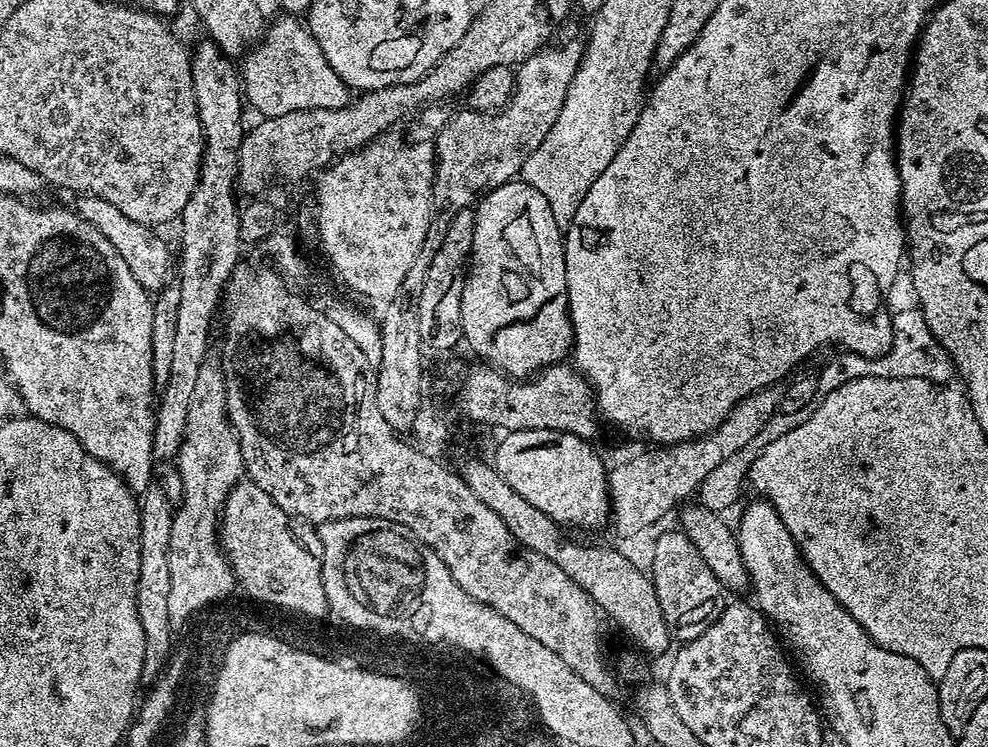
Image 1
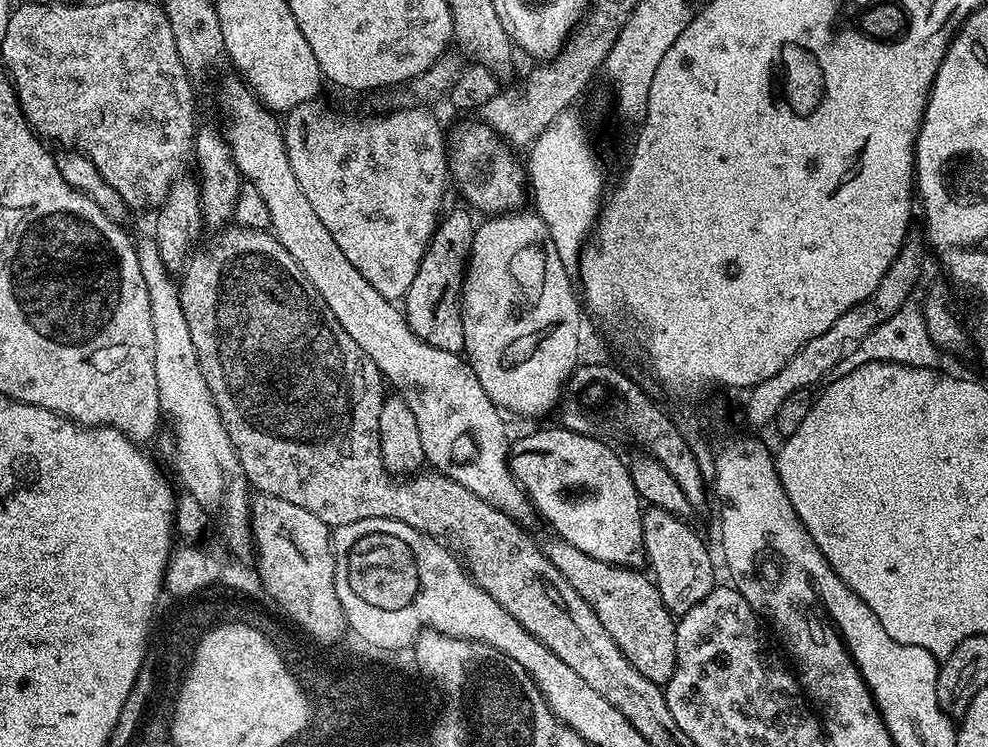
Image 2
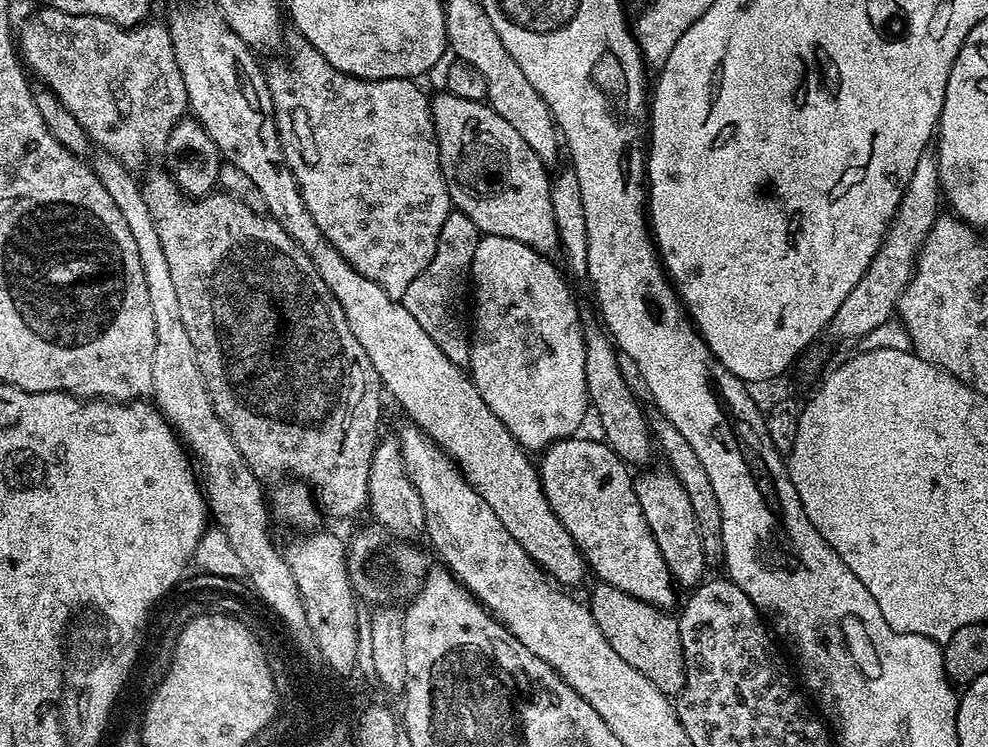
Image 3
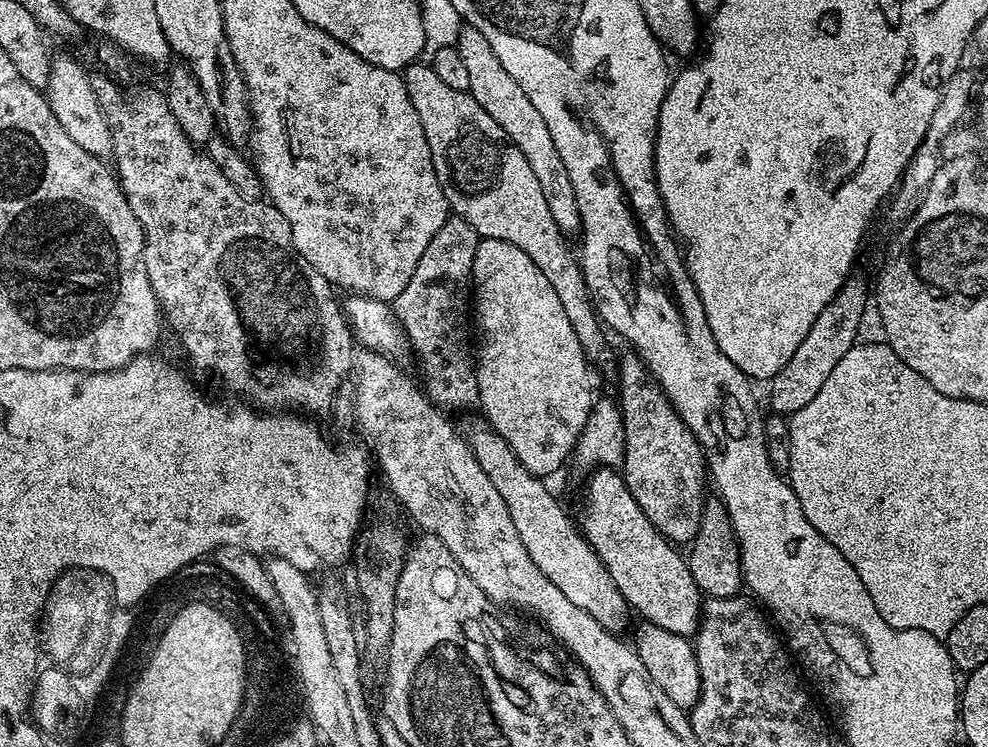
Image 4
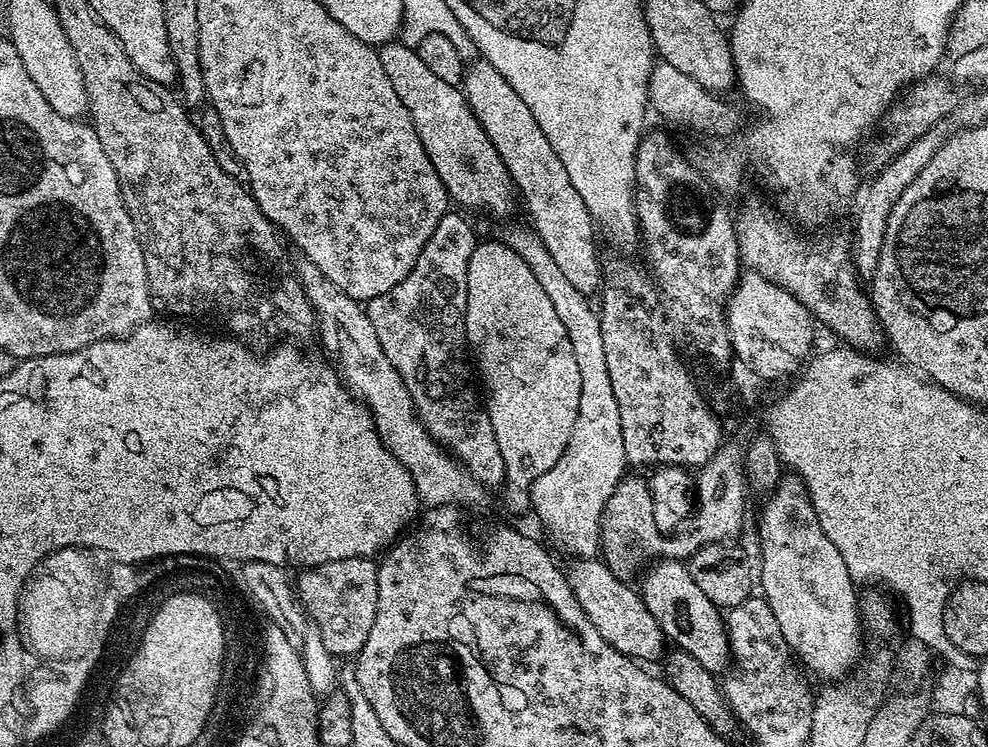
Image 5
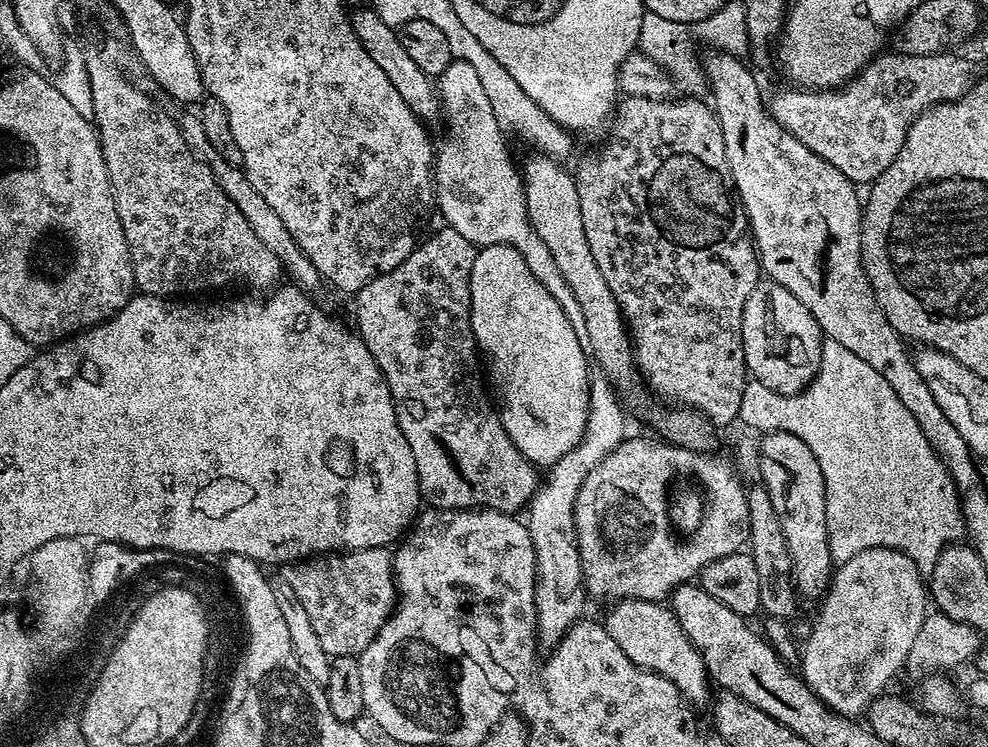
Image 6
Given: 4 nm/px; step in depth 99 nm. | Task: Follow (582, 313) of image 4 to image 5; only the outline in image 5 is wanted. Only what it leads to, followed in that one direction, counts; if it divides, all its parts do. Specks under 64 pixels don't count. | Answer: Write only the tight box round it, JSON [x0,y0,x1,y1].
[379,42,518,216]

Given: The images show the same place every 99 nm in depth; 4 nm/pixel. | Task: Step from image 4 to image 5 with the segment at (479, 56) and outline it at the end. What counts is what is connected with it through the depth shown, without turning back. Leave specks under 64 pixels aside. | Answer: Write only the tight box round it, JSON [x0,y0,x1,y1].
[462,58,602,293]

